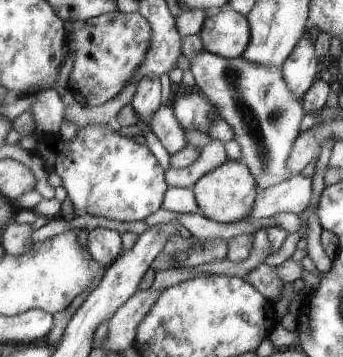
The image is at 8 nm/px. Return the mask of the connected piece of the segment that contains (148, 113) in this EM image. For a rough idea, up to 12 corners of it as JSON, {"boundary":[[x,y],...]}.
{"boundary":[[160,77],[138,82],[130,104],[149,126],[162,105]]}

